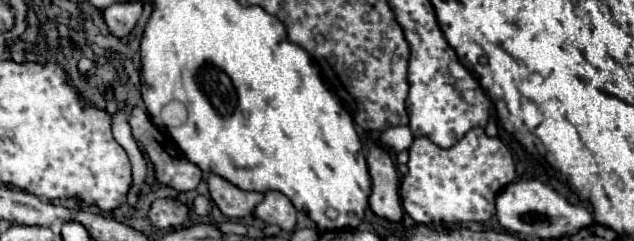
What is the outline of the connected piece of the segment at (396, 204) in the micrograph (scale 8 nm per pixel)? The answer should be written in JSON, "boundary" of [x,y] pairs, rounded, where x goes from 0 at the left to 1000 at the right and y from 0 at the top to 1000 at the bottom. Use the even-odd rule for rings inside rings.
{"boundary":[[[582,585],[582,718],[585,718],[585,809],[582,867],[617,925],[636,917],[636,867],[626,793],[626,710],[617,643],[595,593]]]}

